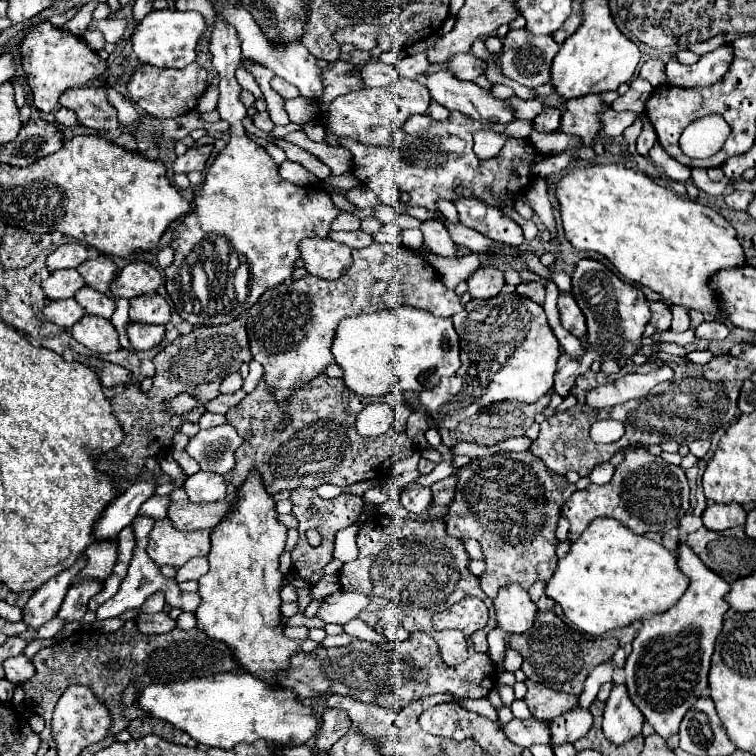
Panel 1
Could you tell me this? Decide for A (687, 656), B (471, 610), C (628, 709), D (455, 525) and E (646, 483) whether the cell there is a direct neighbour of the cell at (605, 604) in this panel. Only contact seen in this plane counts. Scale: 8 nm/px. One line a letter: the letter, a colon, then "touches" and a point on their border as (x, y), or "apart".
A: touches (679, 597)
B: apart
C: apart
D: touches (554, 570)
E: touches (614, 519)

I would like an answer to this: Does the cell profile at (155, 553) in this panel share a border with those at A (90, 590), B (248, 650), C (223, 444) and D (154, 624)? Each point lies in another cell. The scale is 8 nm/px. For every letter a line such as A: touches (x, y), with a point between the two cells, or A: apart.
A: apart
B: touches (210, 543)
C: apart
D: apart

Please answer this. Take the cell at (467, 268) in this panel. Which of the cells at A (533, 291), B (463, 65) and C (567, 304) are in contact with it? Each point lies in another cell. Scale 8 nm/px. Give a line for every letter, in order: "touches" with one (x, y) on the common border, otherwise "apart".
A: apart
B: apart
C: apart

